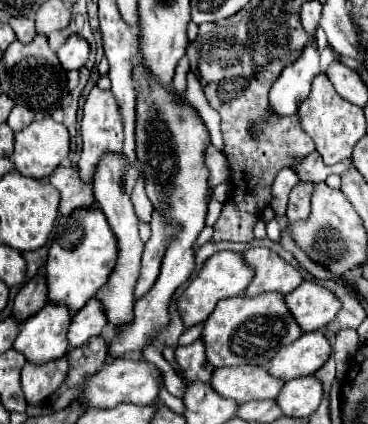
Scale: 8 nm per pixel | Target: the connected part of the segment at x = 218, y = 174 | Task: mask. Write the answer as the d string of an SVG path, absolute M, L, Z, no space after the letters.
M208 143L208 147L204 149L204 165L210 171L210 179L208 179L208 187L210 187L208 199L210 201L213 190L218 183L230 183L230 179L228 179L228 165L226 165L224 155L212 143Z

